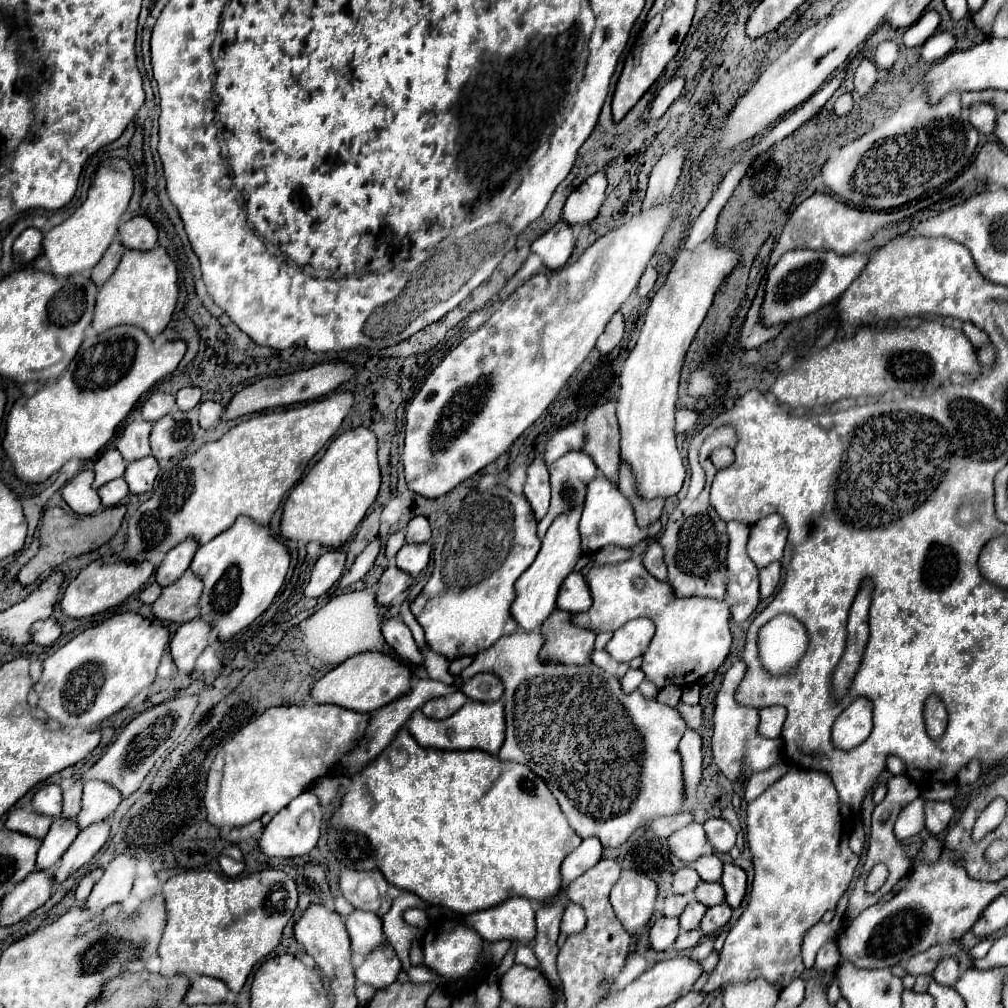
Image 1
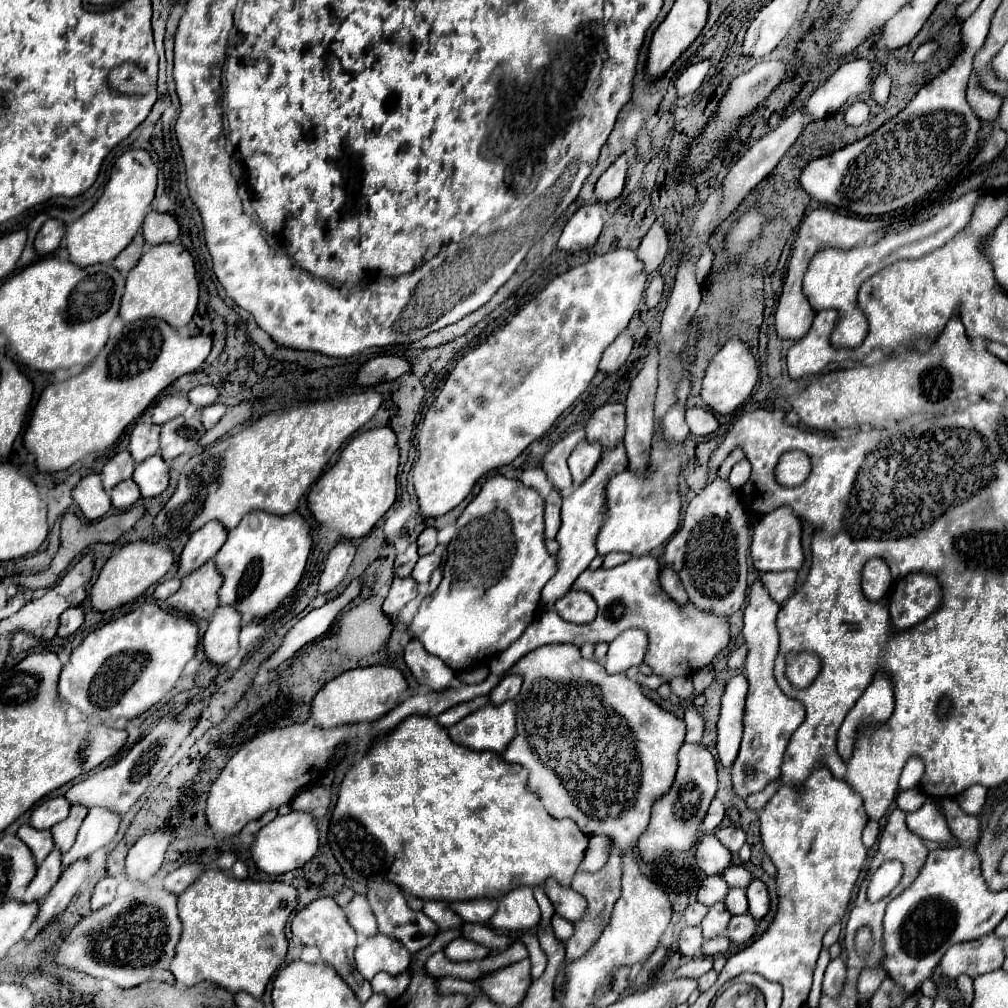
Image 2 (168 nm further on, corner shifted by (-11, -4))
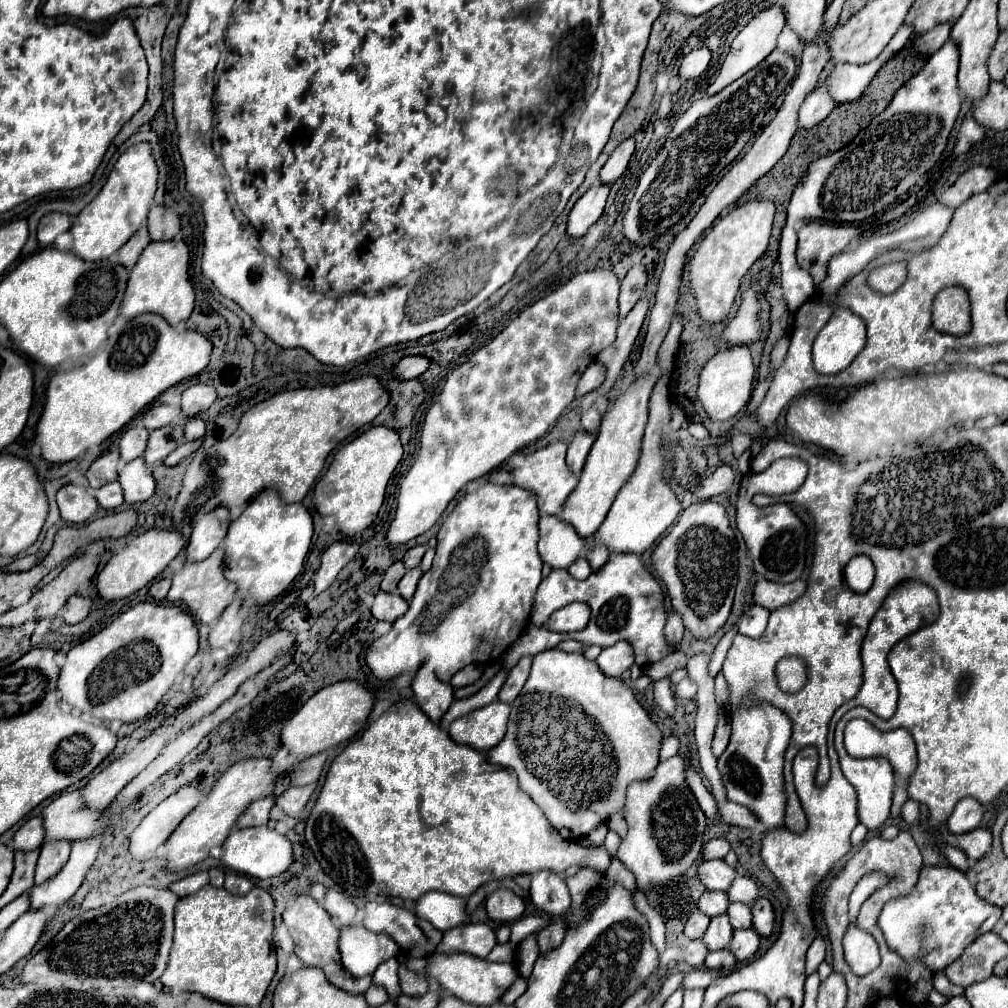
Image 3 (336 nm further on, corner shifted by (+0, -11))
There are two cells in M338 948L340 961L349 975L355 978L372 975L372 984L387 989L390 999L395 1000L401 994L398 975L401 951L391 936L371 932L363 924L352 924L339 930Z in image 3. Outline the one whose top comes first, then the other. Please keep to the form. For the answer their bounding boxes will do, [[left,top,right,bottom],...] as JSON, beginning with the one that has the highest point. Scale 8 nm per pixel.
[[338,924,401,978],[372,957,401,1000]]

